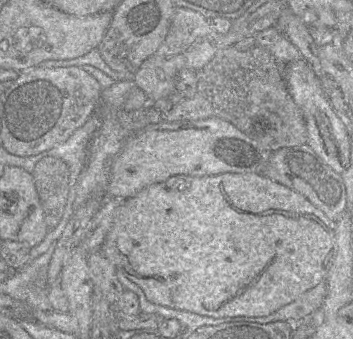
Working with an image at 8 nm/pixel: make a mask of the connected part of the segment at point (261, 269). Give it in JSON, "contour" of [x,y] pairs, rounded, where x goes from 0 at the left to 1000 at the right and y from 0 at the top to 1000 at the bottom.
{"contour":[[[629,510],[603,519],[547,522],[496,516],[473,531],[428,543],[377,581],[346,590],[326,625],[317,667],[300,693],[286,740],[371,829],[388,838],[428,894],[487,912],[535,917],[603,938],[756,932],[824,894],[878,855],[921,817],[949,749],[952,652],[932,646],[850,569],[807,552],[745,513]]]}

